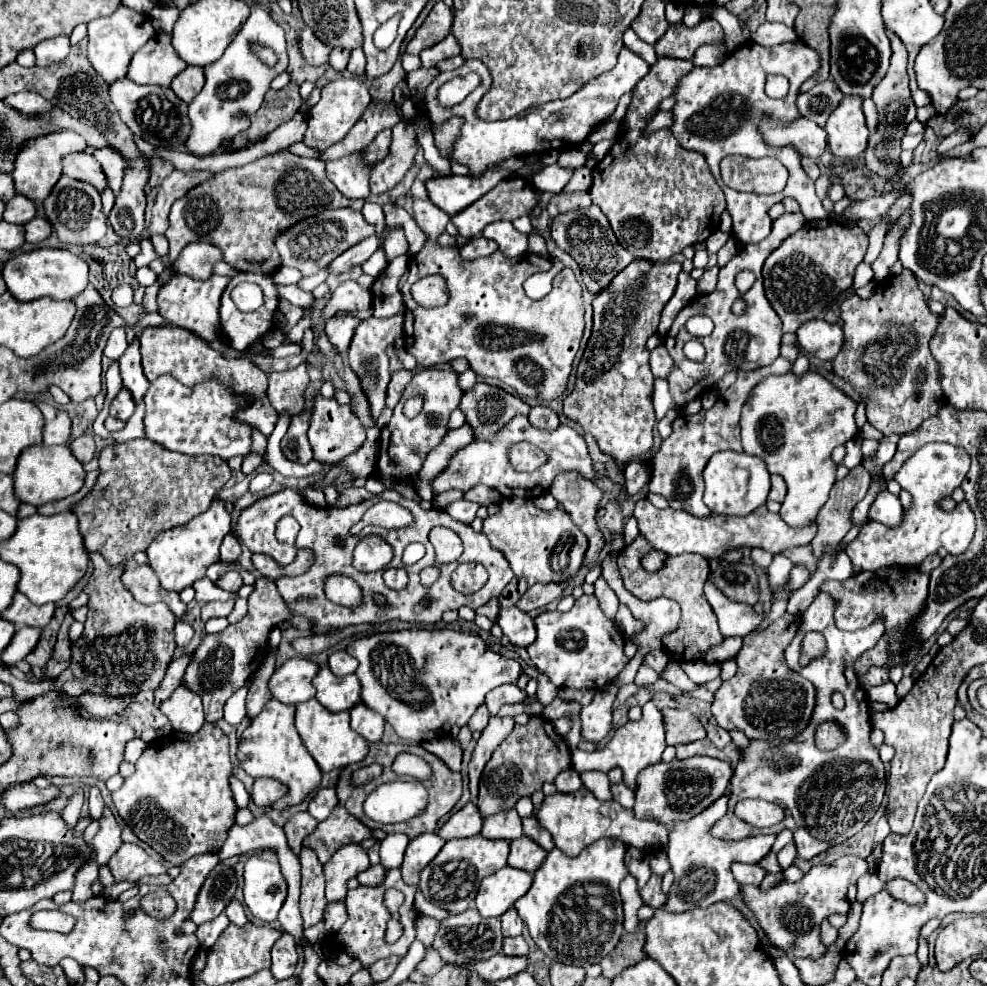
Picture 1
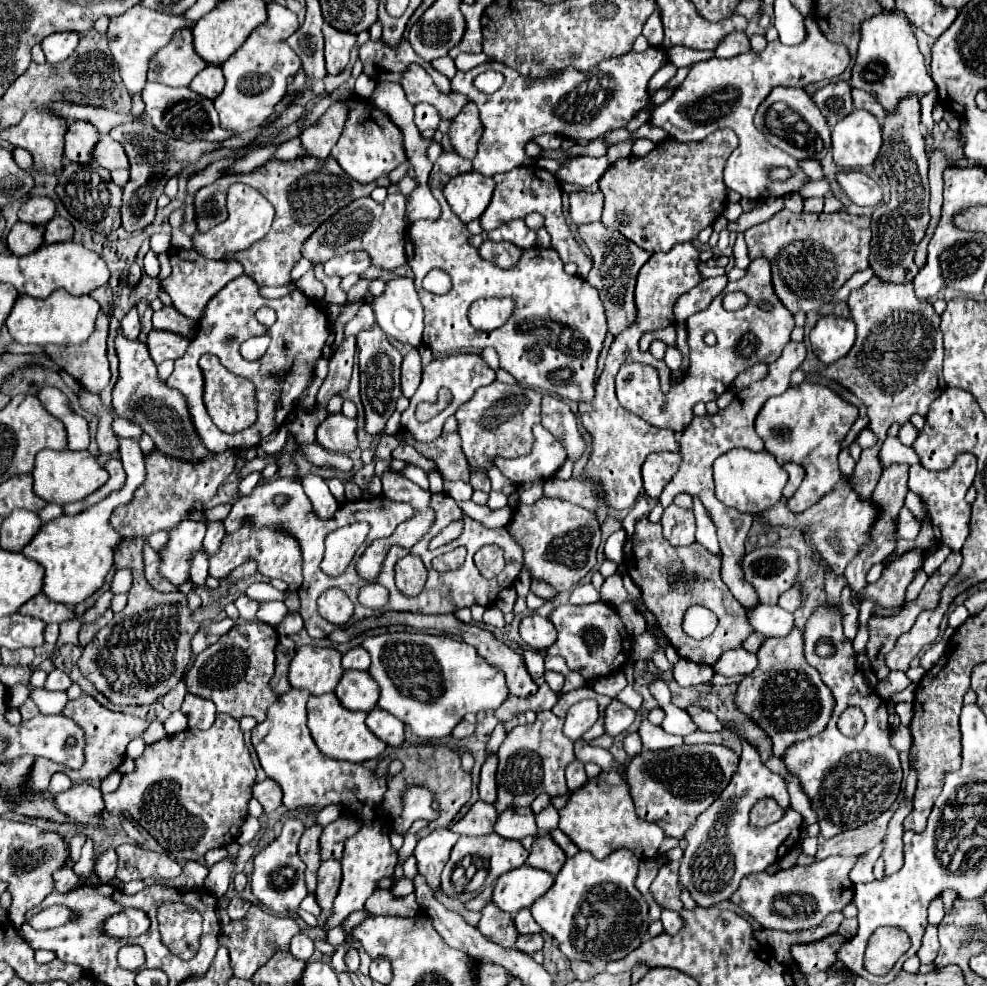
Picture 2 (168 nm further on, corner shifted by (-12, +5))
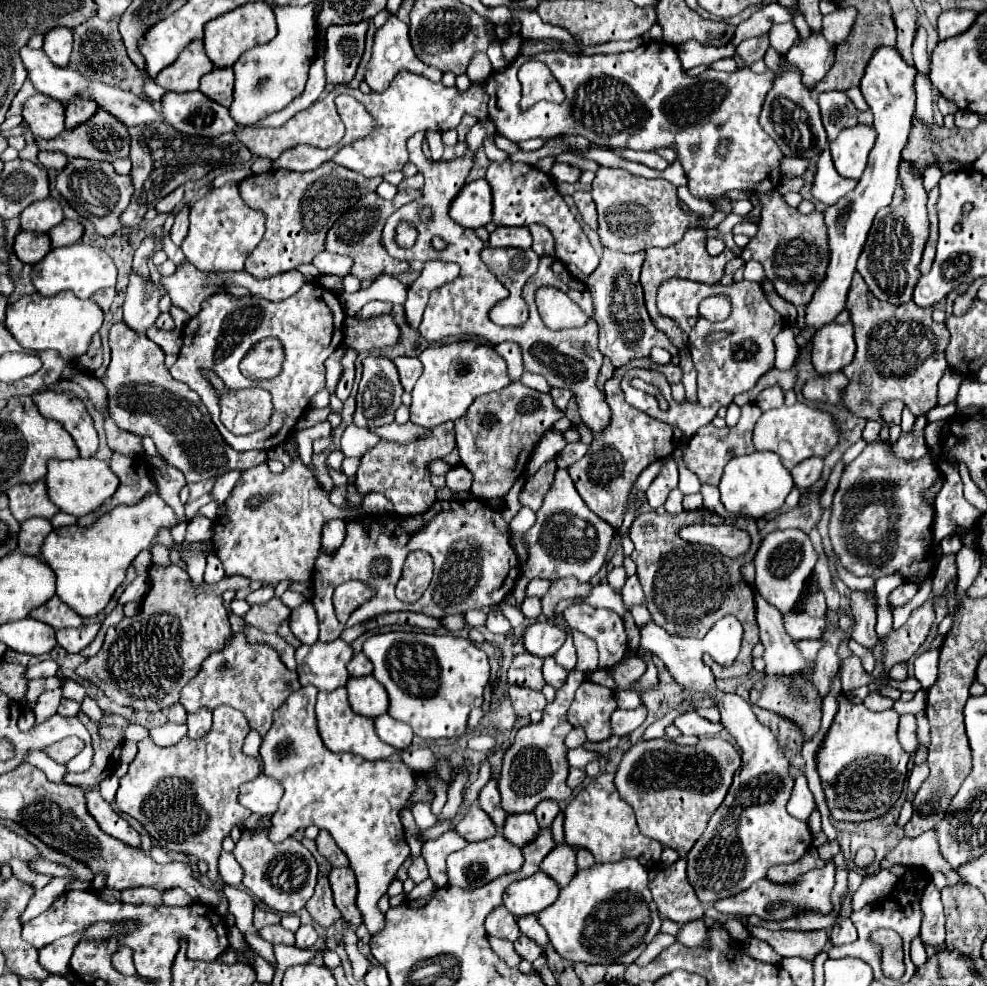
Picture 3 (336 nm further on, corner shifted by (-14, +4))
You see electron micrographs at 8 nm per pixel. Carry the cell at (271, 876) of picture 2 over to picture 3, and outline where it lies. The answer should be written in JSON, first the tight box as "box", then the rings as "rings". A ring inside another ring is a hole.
{"box":[233,827,317,913],"rings":[[[243,827],[233,855],[243,867],[241,883],[269,909],[279,913],[297,913],[311,899],[317,883],[317,861],[297,839],[289,837],[281,843],[273,843],[267,831]]]}

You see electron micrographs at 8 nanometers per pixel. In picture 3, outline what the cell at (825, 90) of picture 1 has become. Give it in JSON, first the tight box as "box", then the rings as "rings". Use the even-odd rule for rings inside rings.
{"box":[817,91,857,141],"rings":[[[841,91],[821,93],[817,101],[821,107],[821,119],[829,141],[833,141],[843,129],[857,125],[857,109],[845,93]]]}

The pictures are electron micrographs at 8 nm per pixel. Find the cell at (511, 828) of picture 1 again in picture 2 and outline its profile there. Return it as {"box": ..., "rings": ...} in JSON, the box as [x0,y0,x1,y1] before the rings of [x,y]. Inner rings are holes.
{"box":[495,808,537,840],"rings":[[[525,808],[525,810],[505,810],[497,818],[495,832],[503,838],[523,840],[523,838],[533,836],[537,832],[535,816],[529,808]]]}

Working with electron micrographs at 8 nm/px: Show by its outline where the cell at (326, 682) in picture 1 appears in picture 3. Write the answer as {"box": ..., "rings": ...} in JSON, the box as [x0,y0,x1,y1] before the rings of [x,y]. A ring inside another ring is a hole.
{"box":[347,675,389,719],"rings":[[[373,675],[361,679],[351,677],[347,681],[347,691],[349,691],[349,703],[355,713],[371,719],[387,713],[389,707],[387,691],[379,681],[375,681]]]}

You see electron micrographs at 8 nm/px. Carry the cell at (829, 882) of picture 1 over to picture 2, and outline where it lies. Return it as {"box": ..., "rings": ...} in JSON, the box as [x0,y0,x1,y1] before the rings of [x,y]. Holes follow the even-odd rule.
{"box":[731,856,857,932],"rings":[[[829,856],[813,862],[811,866],[793,866],[779,870],[777,874],[749,874],[741,880],[731,902],[753,916],[763,928],[785,932],[809,930],[819,926],[827,914],[841,912],[853,900],[853,882],[849,880],[849,872],[855,862],[857,856]]]}

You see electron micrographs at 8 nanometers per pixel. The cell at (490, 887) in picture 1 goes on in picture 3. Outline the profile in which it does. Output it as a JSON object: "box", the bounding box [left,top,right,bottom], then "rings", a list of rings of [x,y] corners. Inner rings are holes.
{"box":[503,871,559,915],"rings":[[[537,871],[535,875],[515,881],[505,889],[503,895],[503,905],[515,915],[529,915],[529,913],[539,913],[555,899],[559,897],[559,885],[547,877],[543,871]]]}

